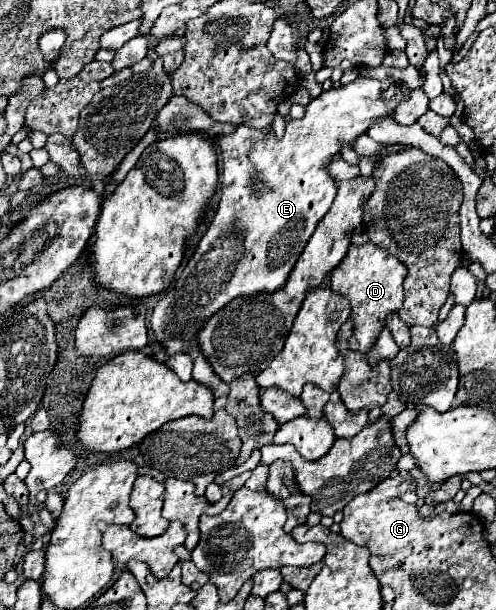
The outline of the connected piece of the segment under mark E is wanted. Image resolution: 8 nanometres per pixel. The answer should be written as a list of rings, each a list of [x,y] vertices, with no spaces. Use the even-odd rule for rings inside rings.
[[[357,77],[349,85],[341,85],[329,91],[323,91],[317,99],[313,99],[305,107],[305,115],[301,119],[291,119],[285,125],[285,135],[281,139],[275,137],[273,131],[265,133],[261,129],[251,129],[249,125],[239,125],[235,133],[219,139],[219,149],[223,157],[221,185],[219,185],[219,203],[213,209],[211,221],[201,235],[193,255],[181,271],[175,287],[169,287],[165,295],[159,299],[157,307],[151,315],[151,327],[155,341],[165,349],[171,357],[179,351],[187,353],[185,341],[189,345],[197,345],[197,335],[203,329],[205,321],[213,317],[219,309],[223,309],[229,301],[255,295],[255,293],[275,293],[281,289],[289,277],[289,271],[297,263],[303,247],[313,235],[321,217],[329,211],[335,197],[335,181],[325,173],[323,165],[341,151],[341,145],[351,145],[353,139],[367,131],[373,119],[387,117],[391,109],[397,107],[397,101],[409,95],[409,89],[403,87],[393,99],[381,99],[381,91],[387,89],[393,79],[375,81],[369,77]]]

